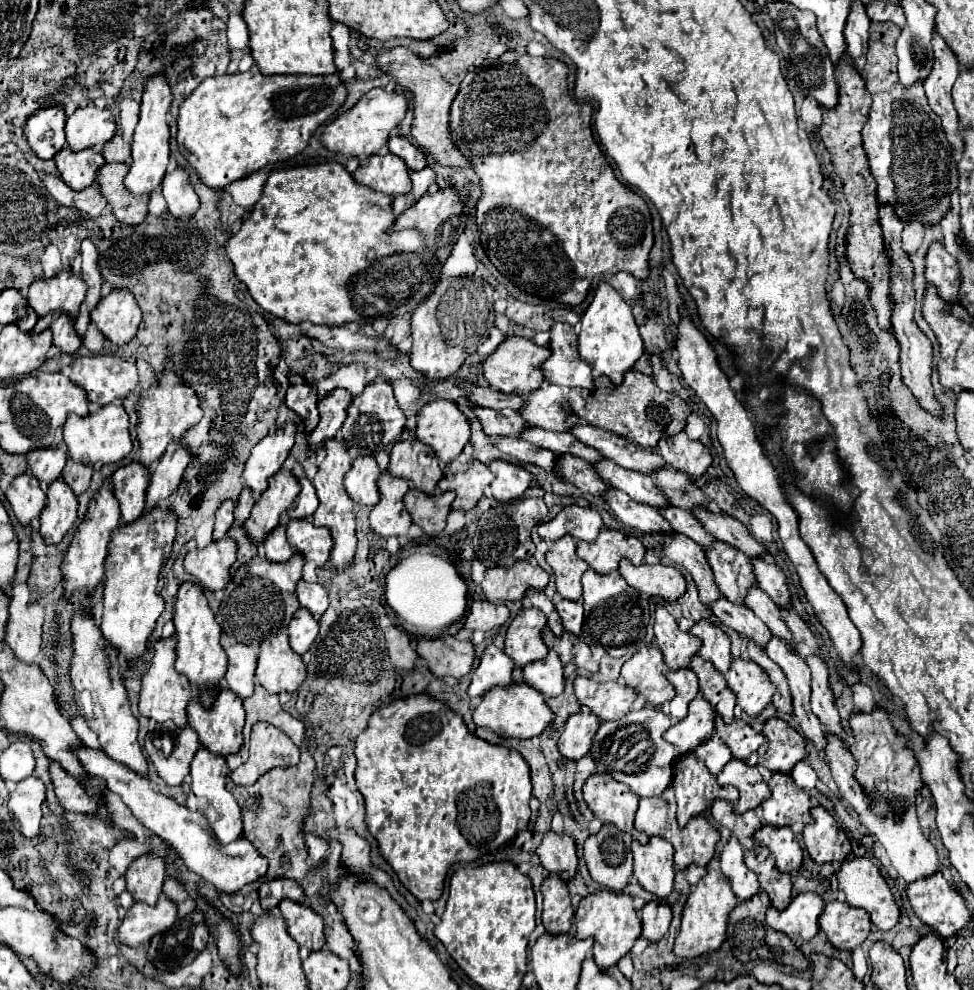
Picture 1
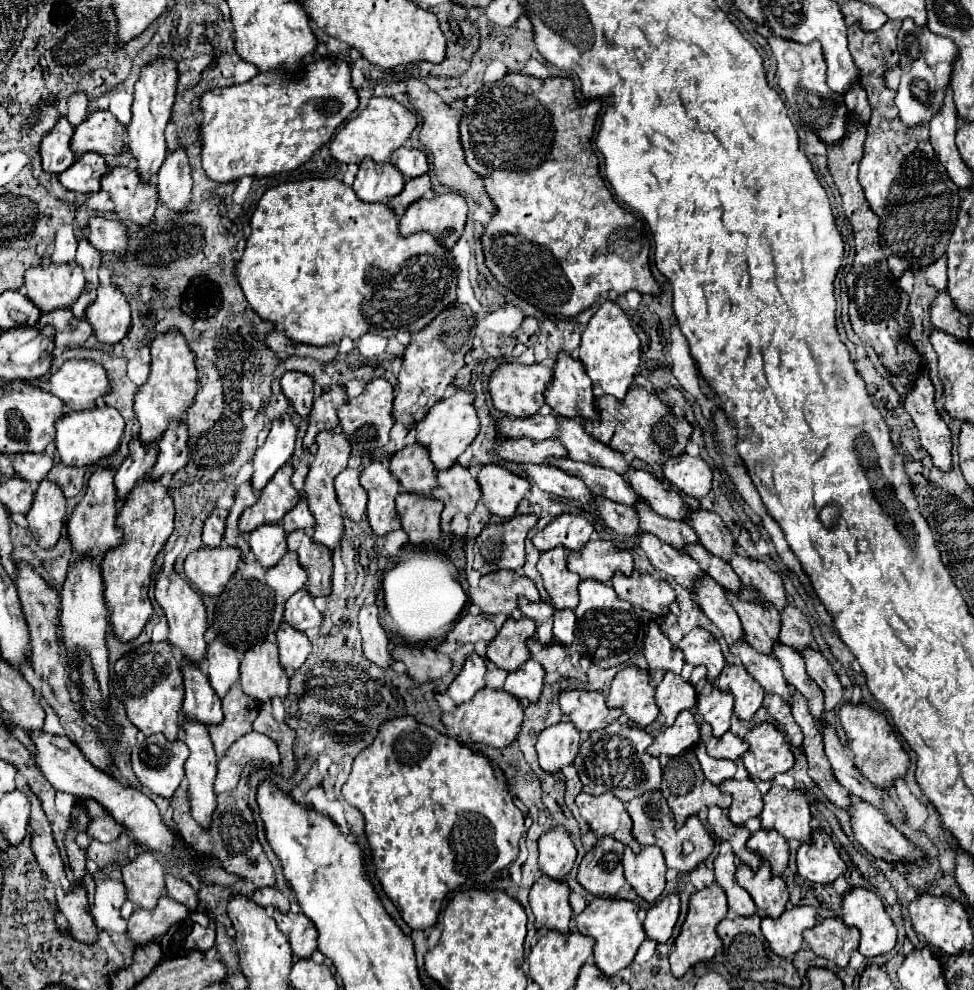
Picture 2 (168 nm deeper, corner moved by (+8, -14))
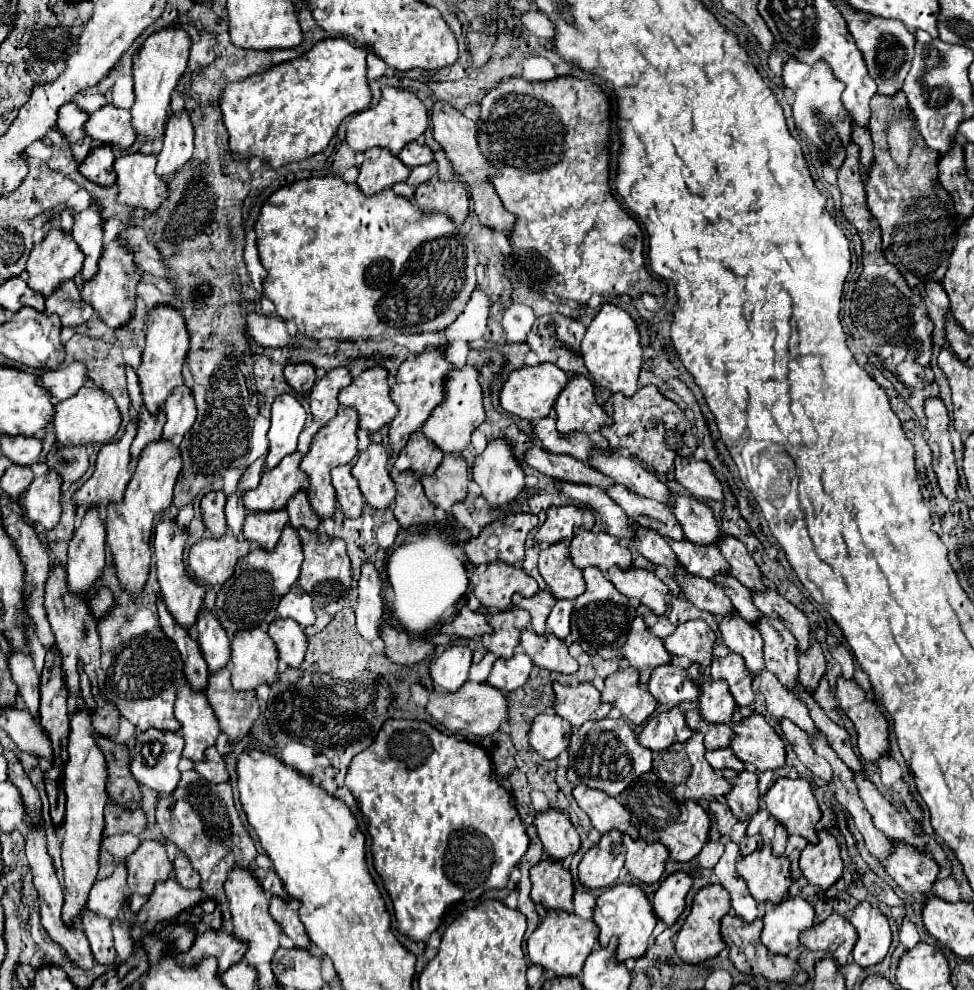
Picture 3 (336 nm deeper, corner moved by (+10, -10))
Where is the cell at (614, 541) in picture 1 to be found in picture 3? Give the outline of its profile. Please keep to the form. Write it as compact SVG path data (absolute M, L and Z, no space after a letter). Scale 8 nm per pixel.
M576 528L570 542L570 554L574 566L578 568L596 566L600 570L608 570L612 566L632 566L630 550L622 546L616 536L610 536L606 532L590 532L584 528Z

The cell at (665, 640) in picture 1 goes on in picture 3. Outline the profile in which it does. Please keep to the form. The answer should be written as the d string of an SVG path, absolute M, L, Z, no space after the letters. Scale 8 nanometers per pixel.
M640 616L632 622L628 640L624 642L624 648L620 652L622 658L626 658L630 666L634 666L640 672L640 684L648 682L656 666L670 662L670 654L666 652L662 640L646 628Z

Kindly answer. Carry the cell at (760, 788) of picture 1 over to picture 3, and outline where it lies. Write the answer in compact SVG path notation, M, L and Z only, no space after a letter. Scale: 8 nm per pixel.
M726 770L726 774L732 784L732 790L726 794L726 802L732 810L732 814L738 820L750 820L752 814L758 812L758 804L760 804L756 774L752 774L748 770L744 770L744 772Z

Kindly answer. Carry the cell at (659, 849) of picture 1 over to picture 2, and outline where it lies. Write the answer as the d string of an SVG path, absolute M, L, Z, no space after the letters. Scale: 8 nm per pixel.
M646 846L638 854L634 854L630 848L626 848L622 864L626 882L642 900L654 904L664 892L666 864L662 850L658 846Z

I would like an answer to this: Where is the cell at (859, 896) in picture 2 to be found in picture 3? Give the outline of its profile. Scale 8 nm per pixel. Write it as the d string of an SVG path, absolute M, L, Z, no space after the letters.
M862 902L850 914L850 922L858 932L858 942L852 952L854 962L862 968L882 962L892 942L888 918L878 908L872 908L868 902Z

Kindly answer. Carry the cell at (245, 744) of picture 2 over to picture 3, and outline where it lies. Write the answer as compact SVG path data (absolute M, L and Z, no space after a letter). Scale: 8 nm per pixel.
M212 746L208 748L208 752L204 752L204 760L194 764L194 770L204 776L208 782L220 784L220 782L228 782L228 772L224 768L224 760L222 754L218 754L218 750Z

